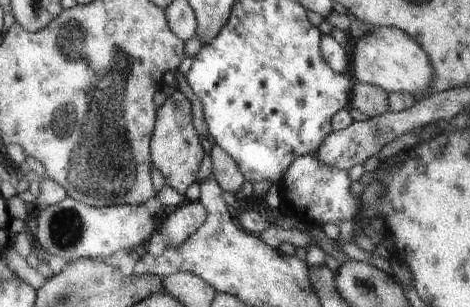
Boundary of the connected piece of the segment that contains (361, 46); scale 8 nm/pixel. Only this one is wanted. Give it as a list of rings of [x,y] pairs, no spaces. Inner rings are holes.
[[[367,26],[367,33],[350,41],[350,74],[355,81],[381,87],[386,93],[423,93],[431,83],[431,62],[423,48],[404,31],[387,26]]]

